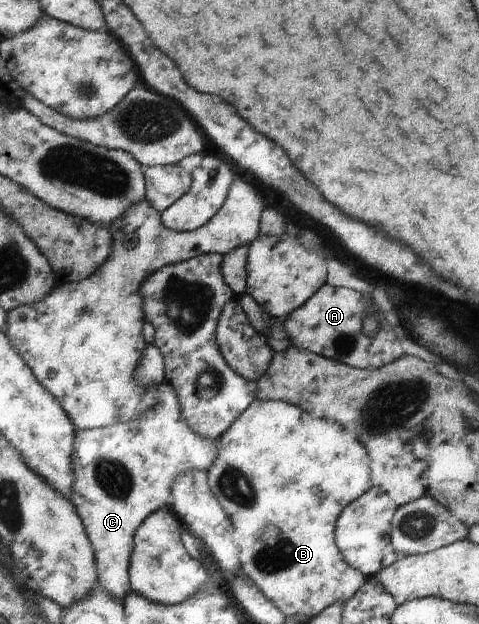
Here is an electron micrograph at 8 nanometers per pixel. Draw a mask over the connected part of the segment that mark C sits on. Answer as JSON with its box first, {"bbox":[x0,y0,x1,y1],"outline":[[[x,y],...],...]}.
{"bbox":[69,382,218,599],"outline":[[[161,382],[156,385],[156,403],[152,409],[148,409],[144,415],[140,415],[138,419],[132,419],[131,421],[126,421],[125,423],[116,423],[115,425],[110,425],[107,427],[98,427],[92,429],[75,429],[74,430],[74,441],[72,441],[72,491],[70,491],[70,501],[69,503],[74,507],[78,518],[80,519],[81,525],[83,526],[84,532],[86,533],[86,538],[90,541],[92,552],[94,555],[94,564],[96,565],[96,576],[97,583],[114,599],[120,599],[124,595],[128,595],[130,591],[129,580],[128,580],[128,565],[130,559],[130,553],[132,553],[132,537],[134,537],[134,531],[140,523],[154,511],[158,509],[170,508],[171,496],[170,491],[172,491],[172,483],[174,479],[184,473],[184,471],[192,471],[192,469],[198,469],[198,471],[206,471],[210,467],[212,461],[216,459],[216,453],[218,453],[217,439],[204,439],[196,433],[192,433],[192,429],[188,429],[188,425],[182,421],[180,418],[180,405],[178,405],[178,399],[176,399],[176,393],[172,389],[172,385],[167,382]]]}

